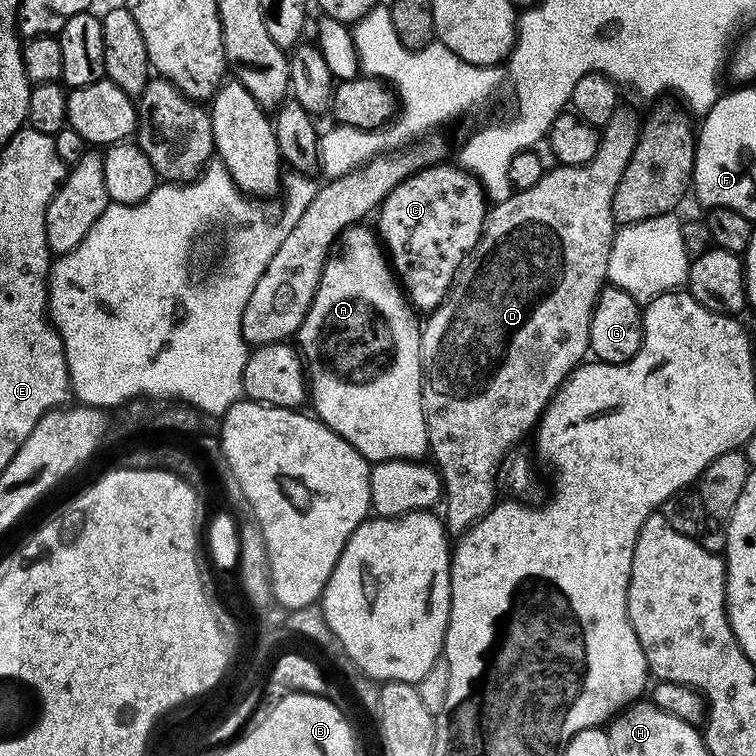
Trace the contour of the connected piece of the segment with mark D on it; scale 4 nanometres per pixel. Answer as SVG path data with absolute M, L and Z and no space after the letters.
M618 110L610 118L608 124L603 125L602 135L600 137L600 145L598 150L594 154L594 158L590 158L590 162L586 162L582 166L566 166L561 164L559 166L552 166L545 171L542 178L538 178L538 182L534 182L534 186L530 186L530 190L522 190L521 192L513 191L512 196L505 198L501 204L492 204L488 217L484 219L484 232L480 235L480 241L477 242L475 250L468 253L461 269L456 273L456 280L452 283L452 290L448 293L448 298L435 308L434 311L427 313L426 319L423 321L420 330L420 361L422 362L422 370L424 371L424 381L422 382L422 406L424 407L424 417L426 418L426 434L428 435L428 450L431 459L434 461L435 467L440 473L440 479L442 481L442 492L446 497L446 504L448 500L448 513L443 513L442 519L444 527L453 537L459 538L468 531L469 528L475 526L476 523L484 517L485 514L491 508L498 503L498 495L496 496L496 475L501 475L502 464L500 468L500 459L523 438L524 435L529 435L532 429L535 429L536 425L540 422L540 417L544 415L545 408L548 407L549 402L555 396L556 392L560 388L564 380L569 374L579 366L582 361L589 355L590 349L588 347L588 339L590 338L590 322L592 321L592 311L596 305L596 299L599 298L601 290L606 286L608 279L608 267L610 266L610 250L612 249L612 243L616 237L618 231L618 225L614 220L613 214L611 214L611 202L614 201L614 192L618 186L619 179L623 176L623 171L626 170L627 164L631 160L631 156L635 152L635 146L637 143L638 135L638 122L635 122L635 116L630 112L624 112L624 110Z

